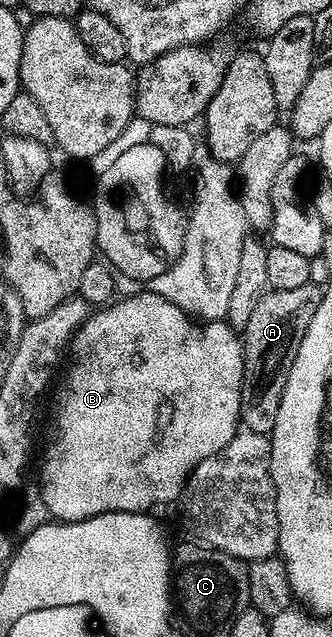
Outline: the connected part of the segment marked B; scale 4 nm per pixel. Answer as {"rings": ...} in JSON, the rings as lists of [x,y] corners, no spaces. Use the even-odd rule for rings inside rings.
{"rings":[[[147,291],[136,293],[133,297],[128,297],[125,301],[121,299],[113,300],[111,305],[105,305],[97,308],[84,324],[80,326],[75,337],[70,342],[70,357],[72,353],[72,366],[68,369],[68,374],[64,377],[64,390],[56,397],[56,430],[52,433],[52,438],[48,441],[48,446],[44,449],[44,458],[40,461],[40,488],[38,493],[43,497],[46,507],[49,509],[53,518],[59,519],[61,522],[84,521],[87,517],[96,517],[100,513],[138,513],[141,511],[151,510],[151,505],[164,505],[167,501],[172,501],[181,496],[184,492],[184,486],[187,485],[189,477],[197,467],[203,463],[207,457],[214,456],[218,451],[222,451],[222,447],[226,447],[226,443],[230,443],[230,439],[235,437],[238,432],[238,422],[240,419],[240,384],[244,378],[244,343],[238,336],[237,330],[223,320],[210,321],[207,323],[197,323],[188,314],[184,313],[175,305],[166,299],[162,299],[162,295],[154,295]]]}

